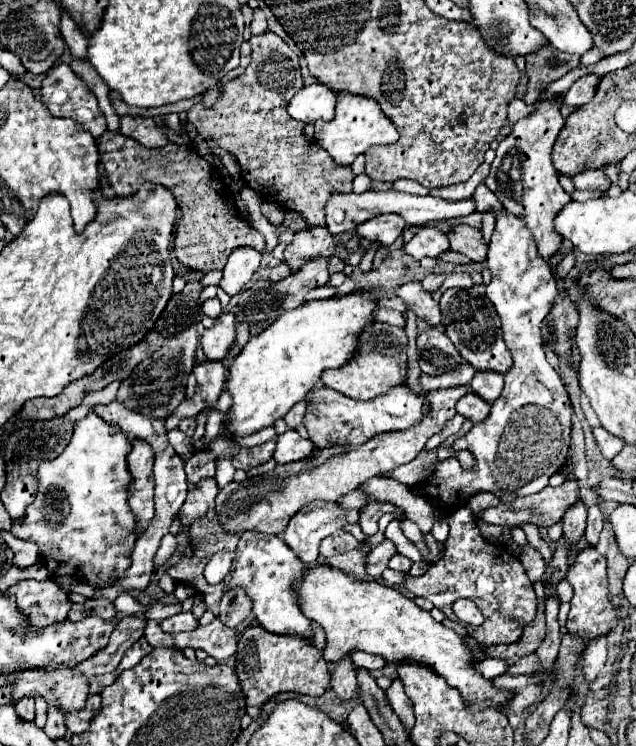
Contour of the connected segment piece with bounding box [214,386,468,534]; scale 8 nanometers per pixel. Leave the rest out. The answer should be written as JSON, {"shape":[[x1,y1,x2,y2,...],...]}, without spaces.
{"shape":[[468,386,442,388,428,392,430,414,422,418,420,424,400,430,384,432,384,436,372,436,372,440,360,444,360,448,348,448,348,444,318,448,308,460,298,460,292,464,278,464,272,472,246,478,244,482,226,484,216,496,216,514,224,524,226,532,246,532,256,530,264,534,280,534,288,526,290,518,312,500,340,502,350,490,358,488,372,476,388,474,408,462,412,462,424,448,426,440,446,426,446,422,456,414,456,402,468,392]]}

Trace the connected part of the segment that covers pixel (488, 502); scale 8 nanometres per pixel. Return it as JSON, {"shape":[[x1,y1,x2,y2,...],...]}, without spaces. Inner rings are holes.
{"shape":[[476,492,476,494,472,494,470,500,466,502,466,506,468,506,474,514,482,512,484,508,496,506,496,504,500,504,500,498,498,498,498,496,492,496,492,492]]}

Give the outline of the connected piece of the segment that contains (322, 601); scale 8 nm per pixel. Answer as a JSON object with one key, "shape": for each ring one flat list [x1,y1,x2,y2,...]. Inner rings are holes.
{"shape":[[318,562,306,568,306,576,294,580,292,590,296,592,298,604,306,618,318,622,326,632,324,660,342,662,350,650,380,654,388,662,416,660,444,676,446,682,452,688,458,688,476,710,486,706,500,708,510,698,510,692,494,690,490,680,468,668,472,662,472,652,464,644,462,636,434,622,430,612,418,608,410,598,392,586,374,580,364,582,354,578,350,572,344,572,326,562]]}

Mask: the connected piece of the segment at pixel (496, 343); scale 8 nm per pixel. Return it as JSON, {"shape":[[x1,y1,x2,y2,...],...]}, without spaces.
{"shape":[[450,288,440,298,440,312,444,312,444,332,460,352,464,360,468,360,476,370,496,370,504,374,512,366,512,358,508,348,504,346,500,332,500,318,492,306,492,302,482,296,472,296,470,290]]}

